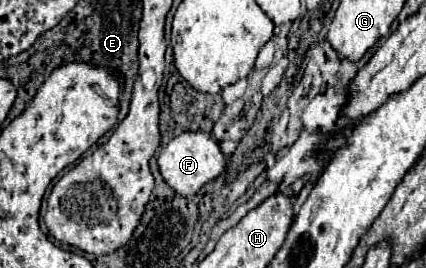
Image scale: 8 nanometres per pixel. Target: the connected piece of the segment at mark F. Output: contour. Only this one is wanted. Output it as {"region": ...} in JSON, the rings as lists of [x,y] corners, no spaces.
{"region":[[[182,132],[158,156],[158,166],[172,190],[182,196],[194,196],[204,184],[216,180],[226,170],[226,158],[218,146],[218,142],[204,132]]]}

